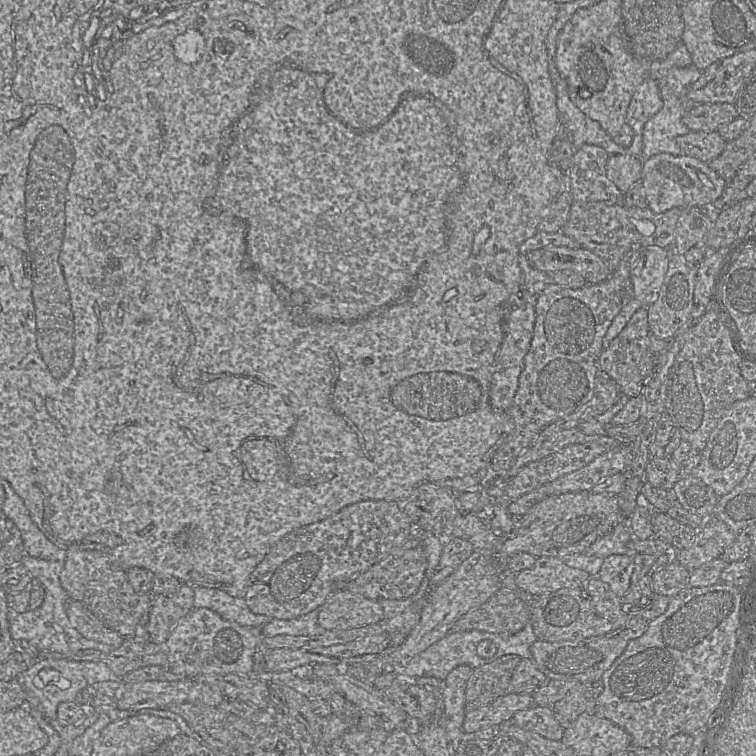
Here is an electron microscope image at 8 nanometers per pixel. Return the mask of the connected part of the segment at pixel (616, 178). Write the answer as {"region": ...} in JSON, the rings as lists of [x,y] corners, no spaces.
{"region":[[[629,154],[610,155],[606,163],[608,179],[626,193],[641,179],[642,159]]]}

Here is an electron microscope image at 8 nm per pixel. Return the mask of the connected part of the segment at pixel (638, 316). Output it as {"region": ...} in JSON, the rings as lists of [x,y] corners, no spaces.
{"region":[[[643,306],[637,310],[623,330],[600,354],[599,368],[618,384],[622,396],[632,398],[642,395],[644,385],[653,373],[656,356],[650,345],[651,331],[648,325],[648,309]]]}

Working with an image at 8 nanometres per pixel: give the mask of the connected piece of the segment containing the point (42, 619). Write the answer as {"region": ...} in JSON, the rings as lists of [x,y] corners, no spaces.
{"region":[[[25,554],[21,563],[32,578],[41,582],[45,590],[43,603],[37,609],[28,610],[24,613],[18,613],[10,608],[8,610],[7,618],[12,639],[16,643],[26,641],[29,645],[29,649],[23,650],[34,651],[35,654],[60,655],[72,655],[86,649],[94,649],[103,653],[114,650],[110,645],[85,638],[71,625],[66,613],[66,603],[69,596],[60,582],[60,574],[65,564],[64,560],[50,561]]]}

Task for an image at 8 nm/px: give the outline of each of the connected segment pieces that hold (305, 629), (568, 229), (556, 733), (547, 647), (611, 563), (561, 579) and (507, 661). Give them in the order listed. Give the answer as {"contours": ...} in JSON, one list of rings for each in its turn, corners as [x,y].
{"contours":[[[[319,608],[292,620],[272,619],[261,627],[266,637],[276,635],[314,636],[325,633],[318,623]]],[[[573,202],[568,220],[561,229],[566,236],[577,241],[581,248],[590,250],[615,271],[622,257],[634,244],[642,247],[673,247],[675,229],[683,208],[675,207],[664,213],[655,214],[649,208],[626,208],[623,204],[606,202]]],[[[536,706],[516,712],[510,721],[516,726],[551,740],[561,740],[565,729],[557,721],[552,707]]],[[[636,614],[629,616],[627,622],[620,628],[601,636],[560,642],[537,639],[531,646],[532,659],[547,680],[577,679],[580,682],[587,682],[602,678],[603,673],[624,652],[629,641],[639,638],[646,632],[649,622],[641,614]]],[[[613,554],[604,558],[598,577],[621,599],[627,594],[634,571],[634,554]]],[[[538,557],[530,569],[516,573],[518,587],[533,596],[549,594],[563,588],[584,585],[591,576],[584,570],[565,564],[558,557]]],[[[508,654],[473,669],[465,689],[466,712],[486,706],[506,695],[512,675],[521,660],[518,655]]]]}

